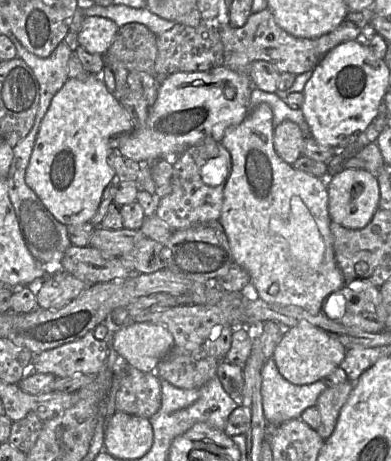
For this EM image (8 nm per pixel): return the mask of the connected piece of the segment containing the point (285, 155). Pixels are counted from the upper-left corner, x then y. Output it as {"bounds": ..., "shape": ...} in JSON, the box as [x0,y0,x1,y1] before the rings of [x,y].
{"bounds":[273,121,304,165],"shape":[[[283,121],[274,128],[273,141],[278,156],[290,165],[302,155],[304,136],[300,127],[292,121]]]}

